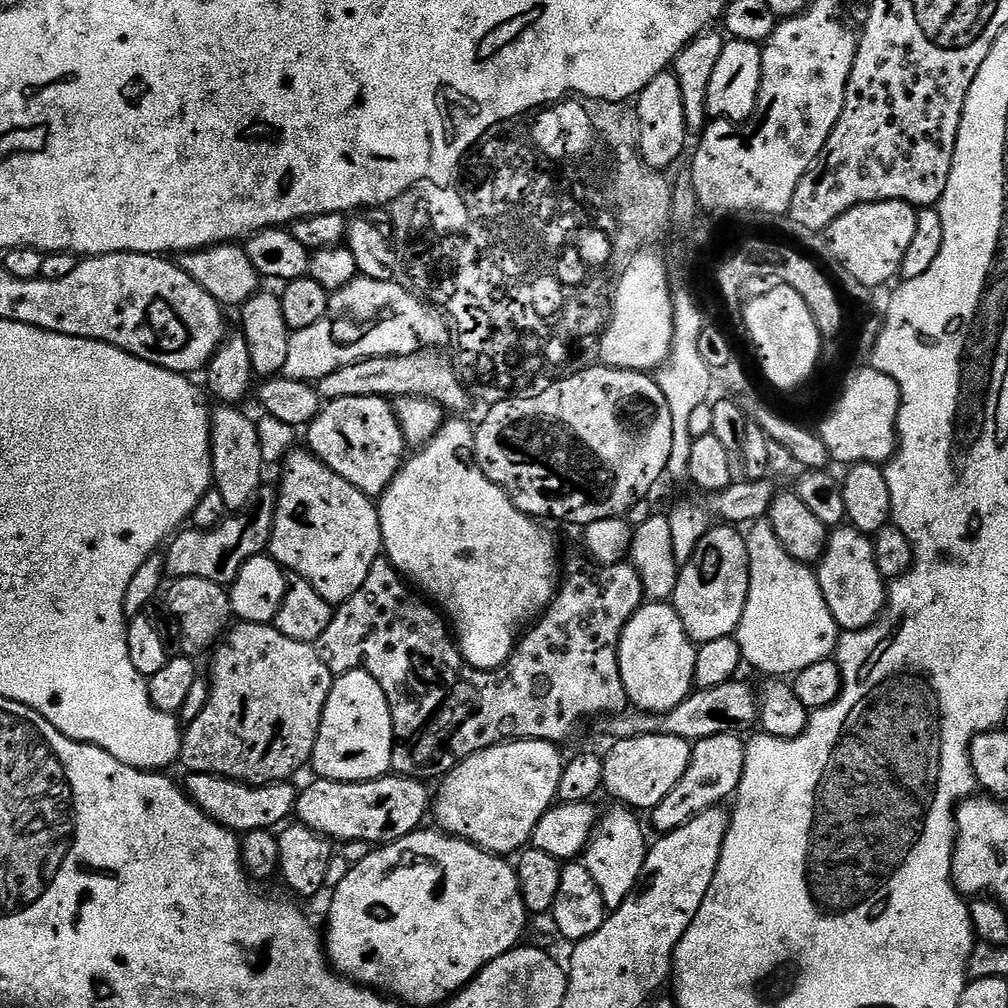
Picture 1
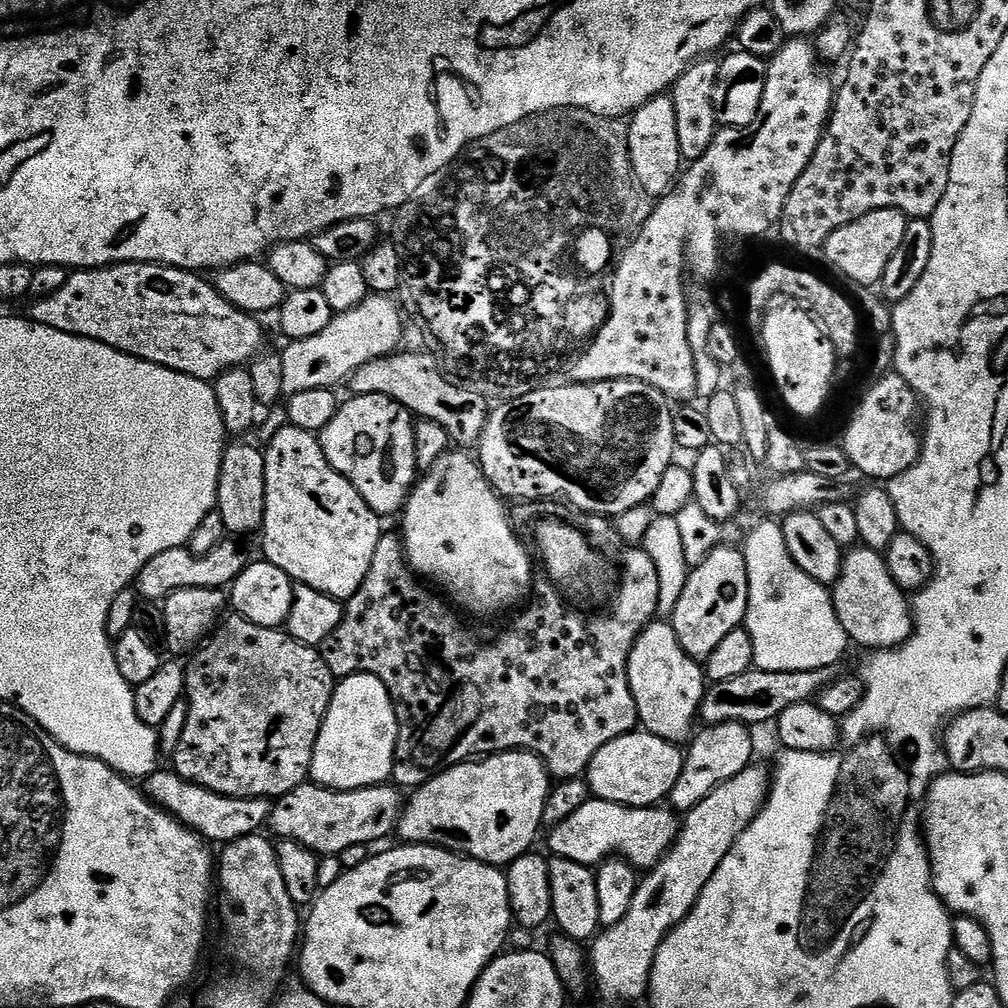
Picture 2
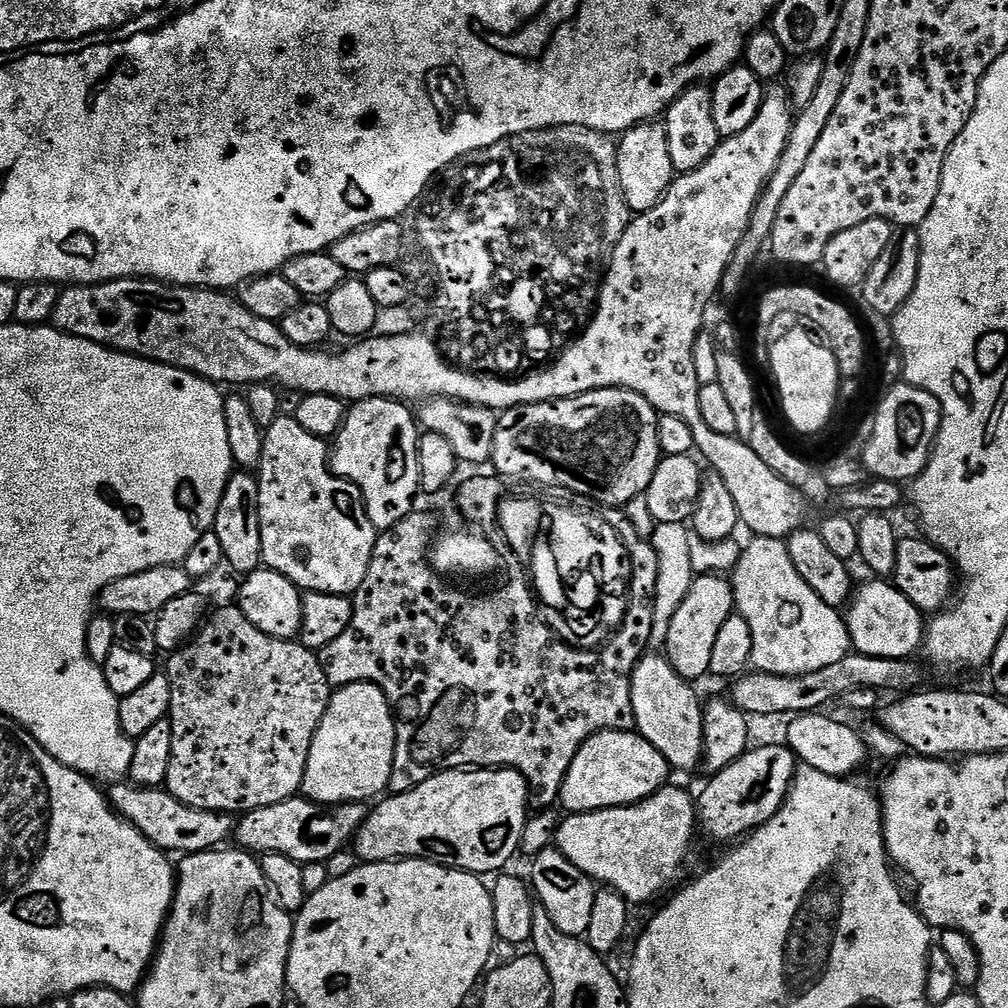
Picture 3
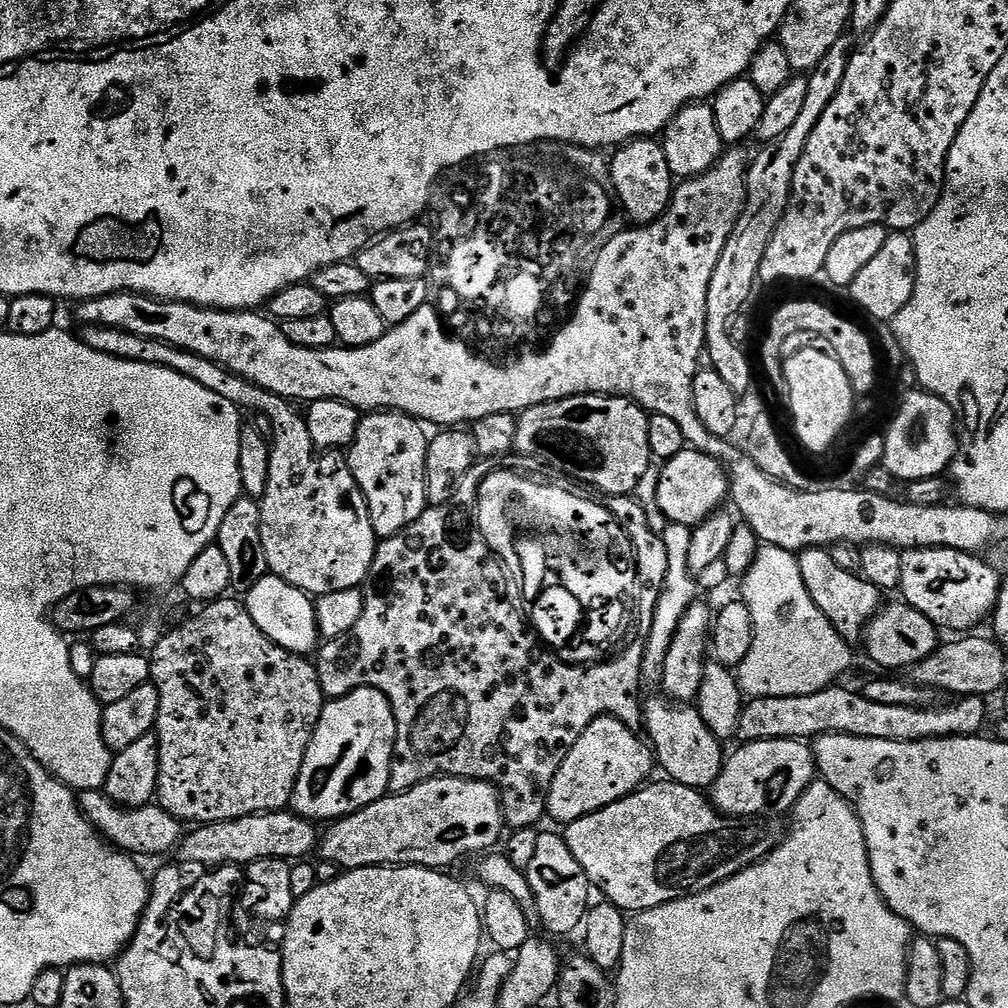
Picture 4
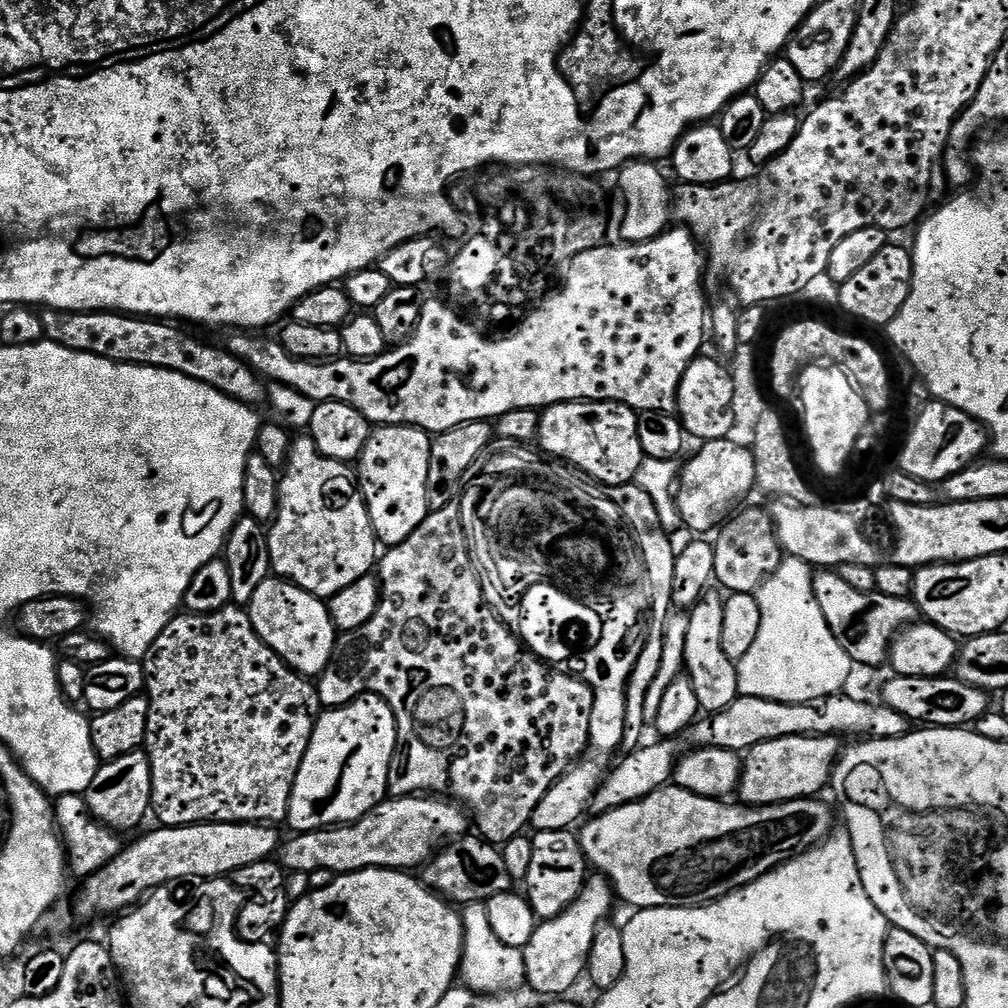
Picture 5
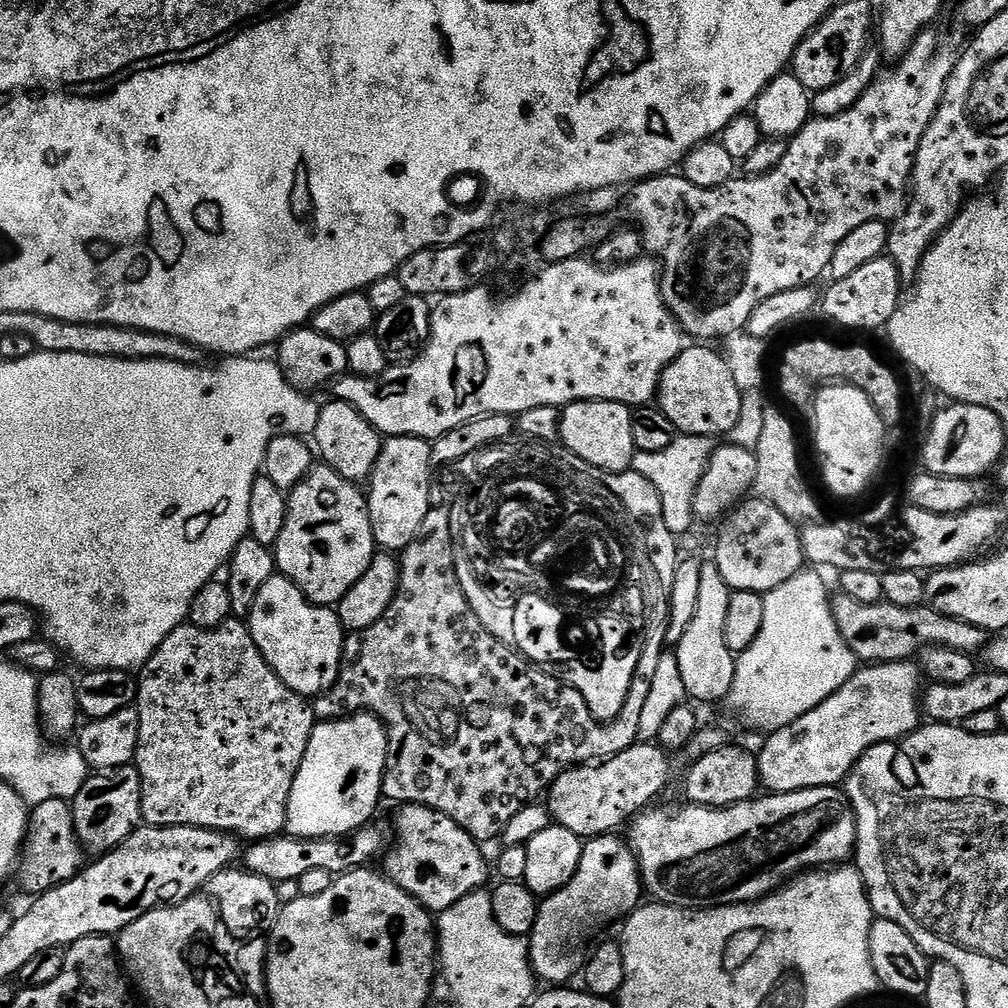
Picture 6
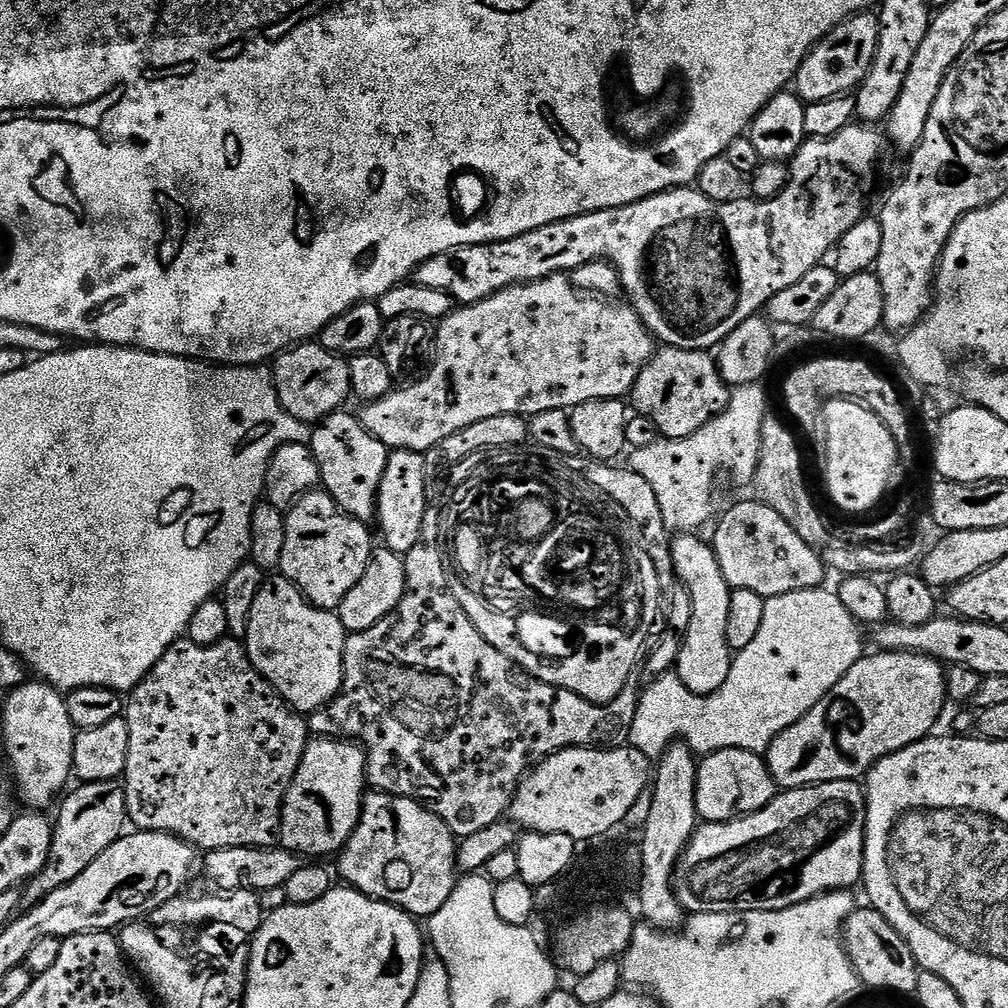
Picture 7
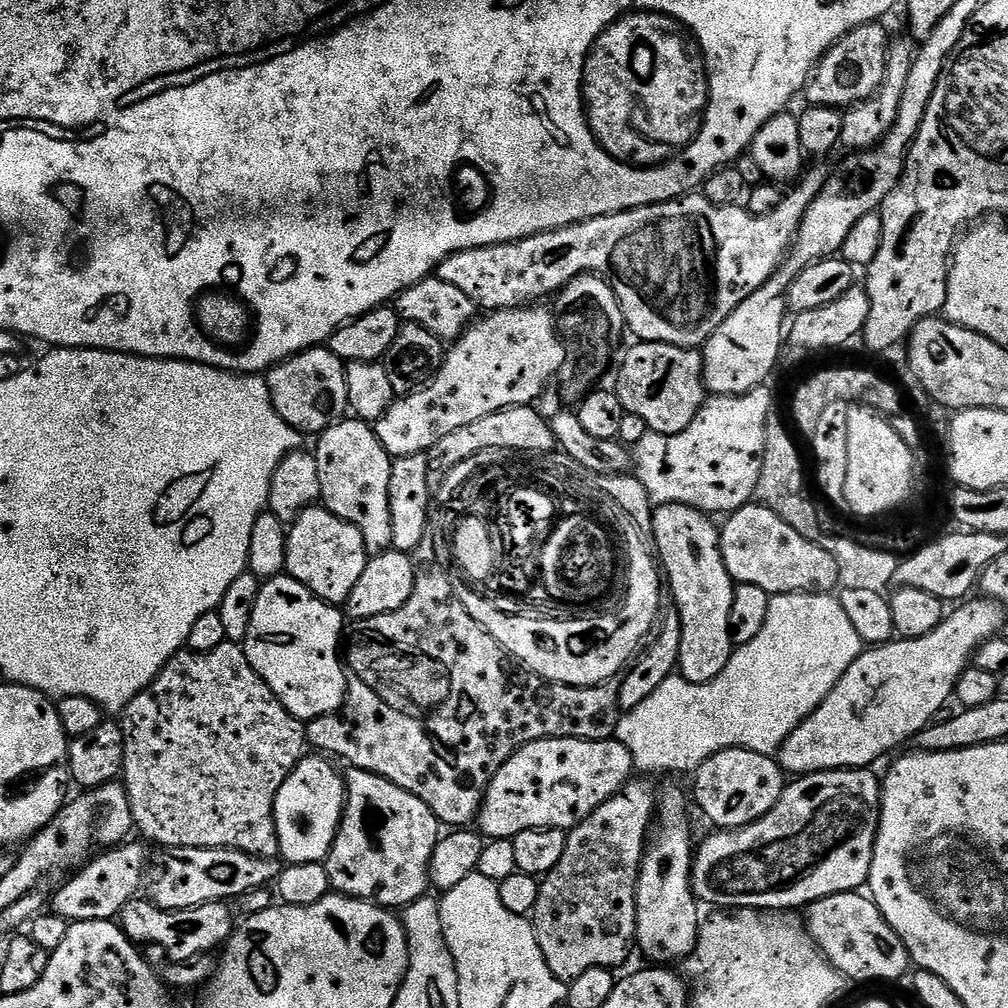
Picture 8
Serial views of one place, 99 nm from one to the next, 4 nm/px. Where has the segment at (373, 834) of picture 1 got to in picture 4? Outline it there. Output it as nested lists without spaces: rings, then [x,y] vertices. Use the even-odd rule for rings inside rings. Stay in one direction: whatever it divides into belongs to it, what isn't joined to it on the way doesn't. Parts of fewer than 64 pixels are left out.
[[[291,810],[283,812],[259,812],[253,816],[243,816],[233,820],[223,820],[217,824],[205,824],[195,829],[196,834],[189,833],[178,849],[178,856],[189,860],[192,864],[208,864],[204,866],[223,866],[234,864],[247,866],[258,862],[262,858],[278,858],[289,862],[300,862],[308,858],[318,848],[318,835],[316,836],[317,825],[307,820],[305,816],[298,816]]]

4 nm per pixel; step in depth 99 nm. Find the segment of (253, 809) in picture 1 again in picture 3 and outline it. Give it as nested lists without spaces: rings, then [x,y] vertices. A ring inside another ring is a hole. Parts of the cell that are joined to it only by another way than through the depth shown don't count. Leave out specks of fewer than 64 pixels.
[[[121,782],[111,785],[107,789],[106,795],[108,803],[122,819],[133,824],[151,844],[157,844],[161,850],[169,854],[180,852],[179,854],[184,856],[193,856],[195,852],[211,852],[219,849],[227,841],[224,839],[227,836],[229,839],[234,832],[234,820],[229,813],[211,812],[210,810],[200,810],[194,806],[186,806],[186,802],[178,802],[178,798],[174,798],[163,787],[141,788],[138,784]]]

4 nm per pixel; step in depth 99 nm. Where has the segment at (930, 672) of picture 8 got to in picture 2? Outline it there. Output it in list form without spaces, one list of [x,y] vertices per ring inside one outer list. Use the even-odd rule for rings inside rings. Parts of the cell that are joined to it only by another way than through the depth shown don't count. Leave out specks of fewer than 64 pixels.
[[[749,766],[742,774],[734,774],[734,778],[719,784],[687,812],[672,847],[645,875],[648,877],[637,883],[634,902],[630,902],[626,918],[622,918],[618,926],[603,929],[591,941],[590,980],[594,992],[596,988],[606,1003],[632,1004],[645,999],[658,946],[688,917],[706,882],[714,878],[714,870],[718,870],[722,858],[726,858],[736,839],[764,807],[768,772],[756,767]]]

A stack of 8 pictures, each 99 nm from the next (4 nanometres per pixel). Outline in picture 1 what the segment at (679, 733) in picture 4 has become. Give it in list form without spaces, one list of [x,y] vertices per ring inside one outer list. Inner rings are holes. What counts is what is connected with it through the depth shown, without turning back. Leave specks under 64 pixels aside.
[[[671,603],[641,604],[620,635],[620,673],[629,705],[641,712],[674,710],[694,690],[696,649]]]

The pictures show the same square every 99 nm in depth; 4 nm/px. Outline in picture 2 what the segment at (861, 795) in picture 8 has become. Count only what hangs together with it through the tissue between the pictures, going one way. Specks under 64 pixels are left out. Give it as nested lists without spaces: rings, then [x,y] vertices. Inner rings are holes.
[[[590,798],[578,806],[566,822],[547,833],[548,848],[553,857],[579,864],[599,866],[613,856],[636,870],[650,870],[672,847],[680,825],[677,813],[668,806],[631,808],[625,804]]]

